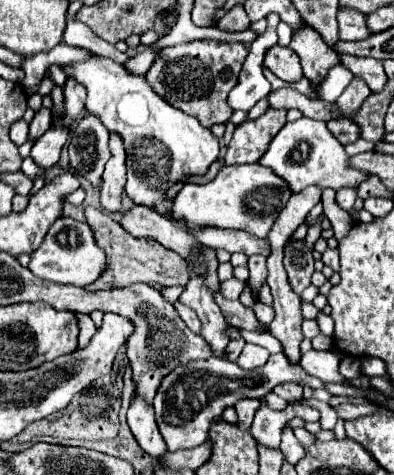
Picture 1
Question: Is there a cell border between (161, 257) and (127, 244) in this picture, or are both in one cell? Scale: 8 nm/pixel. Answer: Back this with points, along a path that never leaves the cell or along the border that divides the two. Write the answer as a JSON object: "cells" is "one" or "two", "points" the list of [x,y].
{"cells":"one","points":[[144,254]]}

